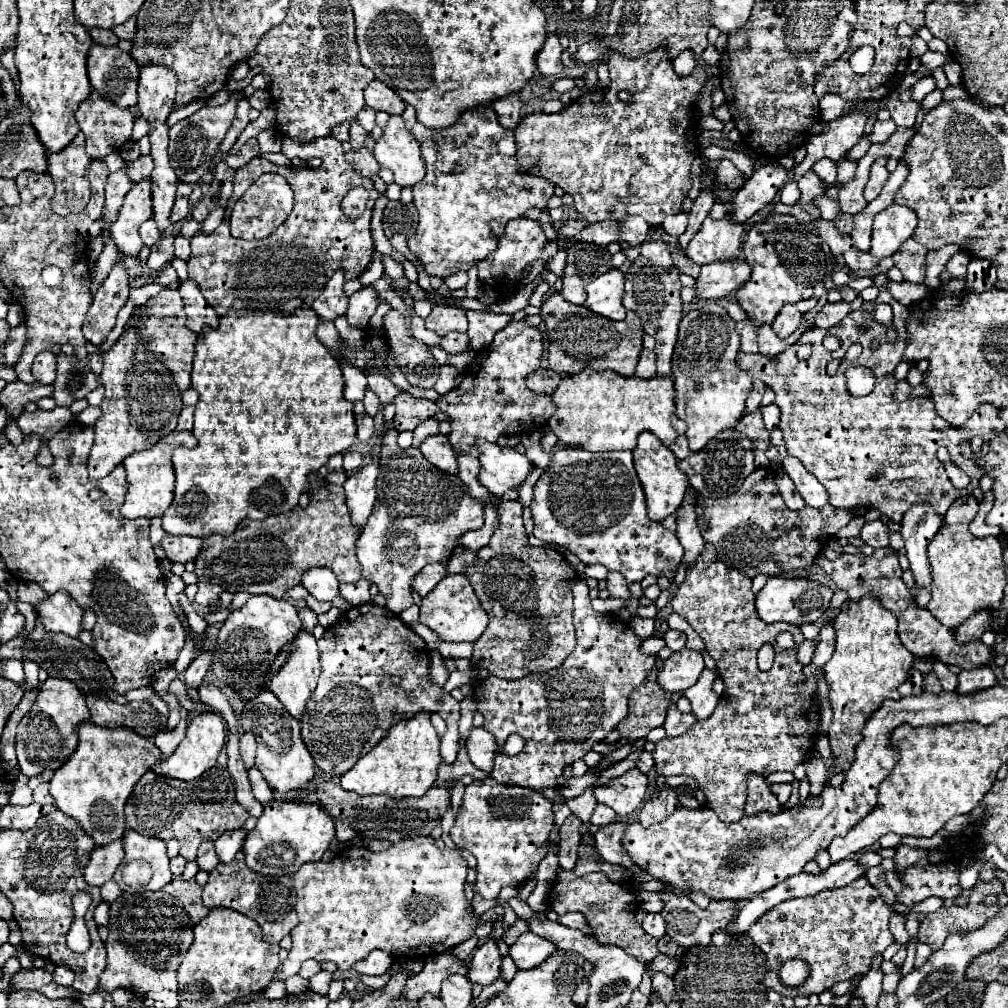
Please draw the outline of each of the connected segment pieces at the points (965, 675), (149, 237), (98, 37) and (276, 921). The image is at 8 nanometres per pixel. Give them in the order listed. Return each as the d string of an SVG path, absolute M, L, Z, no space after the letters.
M978 668L978 670L962 670L958 674L958 686L956 692L958 694L976 694L980 690L986 690L990 686L996 684L996 676L990 668Z
M146 220L142 226L140 226L140 236L142 236L142 242L146 246L154 246L160 238L160 232L158 232L158 226L154 220Z
M94 28L94 30L88 30L88 32L90 32L90 36L94 38L96 44L104 44L104 46L116 46L118 44L118 38L116 38L116 34L112 30Z
M238 852L236 860L228 862L228 864L218 864L210 872L208 884L202 890L202 900L208 908L226 906L226 908L234 908L236 912L246 914L248 918L252 918L260 924L266 942L280 942L298 924L294 882L290 876L282 876L282 878L258 876L252 870L248 870L244 862L246 862L244 854Z

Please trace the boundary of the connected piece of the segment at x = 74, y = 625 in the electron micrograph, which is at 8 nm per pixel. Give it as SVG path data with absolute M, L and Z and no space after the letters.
M64 590L48 596L48 600L42 602L36 612L50 632L62 632L76 638L82 632L84 610Z

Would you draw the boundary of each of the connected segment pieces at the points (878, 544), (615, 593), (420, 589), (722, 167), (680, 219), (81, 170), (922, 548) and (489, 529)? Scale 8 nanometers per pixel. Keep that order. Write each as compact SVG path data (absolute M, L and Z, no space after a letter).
M874 520L874 522L870 522L870 524L866 524L866 526L862 528L860 538L862 538L868 546L872 546L874 550L878 550L878 548L888 548L890 530L888 530L888 526L886 526L884 522Z
M608 572L606 582L608 582L608 592L610 592L610 596L622 600L622 602L624 602L622 608L628 608L632 594L630 594L630 590L628 590L628 584L626 584L624 576L622 576L620 572Z
M434 562L434 564L428 564L420 570L420 574L414 576L414 582L412 582L412 590L418 592L418 596L426 596L442 578L446 576L446 562Z
M720 162L720 164L718 164L718 170L716 170L716 176L718 176L718 178L716 178L718 182L728 184L732 190L742 188L742 184L744 184L738 168L736 168L732 162Z
M684 212L676 214L676 216L668 216L664 222L662 222L662 228L670 234L670 236L680 236L684 230L686 230L686 224L688 224L688 216Z
M82 132L66 146L66 150L48 154L48 172L54 180L56 194L52 210L60 216L80 214L90 200L90 184L86 180L86 166L90 158L84 152Z
M912 506L902 520L902 538L906 556L910 560L910 570L914 574L914 588L930 590L932 586L932 574L930 574L930 562L926 556L926 548L930 540L936 536L936 532L942 526L942 516L938 516L930 506Z
M486 504L484 512L486 512L484 526L478 528L478 530L470 530L462 538L458 538L458 546L460 548L466 548L470 552L478 552L482 546L486 546L486 542L490 542L494 530L498 526L498 514L496 514L496 510L494 510L492 504Z

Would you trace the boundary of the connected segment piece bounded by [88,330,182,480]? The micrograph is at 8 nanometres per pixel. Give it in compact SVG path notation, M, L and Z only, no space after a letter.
M124 330L116 344L104 352L100 380L106 394L100 404L102 416L94 424L96 440L88 458L88 474L94 480L110 474L126 456L150 448L162 436L172 432L182 410L182 392L178 390L174 376L166 364L158 362L158 358L146 350L146 342L142 342L138 330Z

